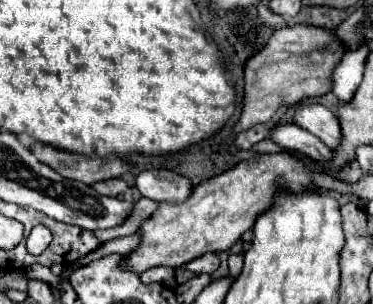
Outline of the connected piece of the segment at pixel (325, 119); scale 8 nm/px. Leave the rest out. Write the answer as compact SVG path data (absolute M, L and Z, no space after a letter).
M299 103L293 111L293 119L299 127L319 137L327 147L335 149L341 141L341 129L337 117L319 103Z

